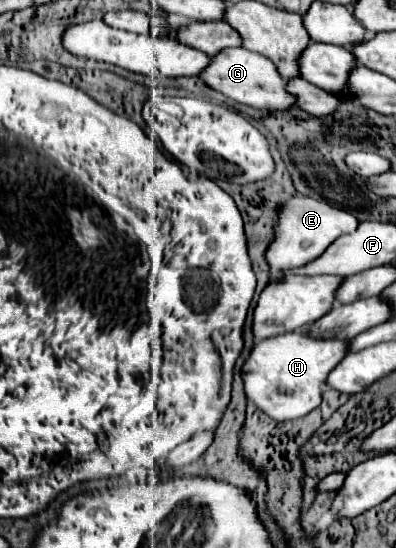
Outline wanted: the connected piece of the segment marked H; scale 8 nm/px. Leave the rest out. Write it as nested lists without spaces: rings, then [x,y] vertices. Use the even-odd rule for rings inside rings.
[[[307,328],[257,342],[243,364],[247,398],[277,422],[303,418],[315,410],[321,404],[325,378],[349,354],[349,340],[317,340]]]

